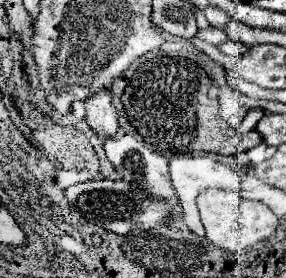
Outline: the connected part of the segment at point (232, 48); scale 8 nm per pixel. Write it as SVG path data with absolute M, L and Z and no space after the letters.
M229 40L229 42L225 42L225 44L221 44L221 46L219 46L219 50L221 50L223 54L229 54L229 56L233 56L233 54L241 54L241 52L245 52L247 48L249 48L247 44L233 42L233 40Z

